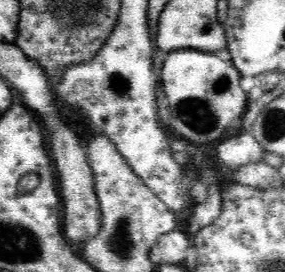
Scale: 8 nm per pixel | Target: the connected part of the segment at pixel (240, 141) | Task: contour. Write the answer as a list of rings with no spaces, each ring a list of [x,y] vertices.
[[[252,132],[235,135],[218,145],[218,157],[223,160],[225,166],[228,166],[229,171],[261,161],[263,153],[263,147]]]

